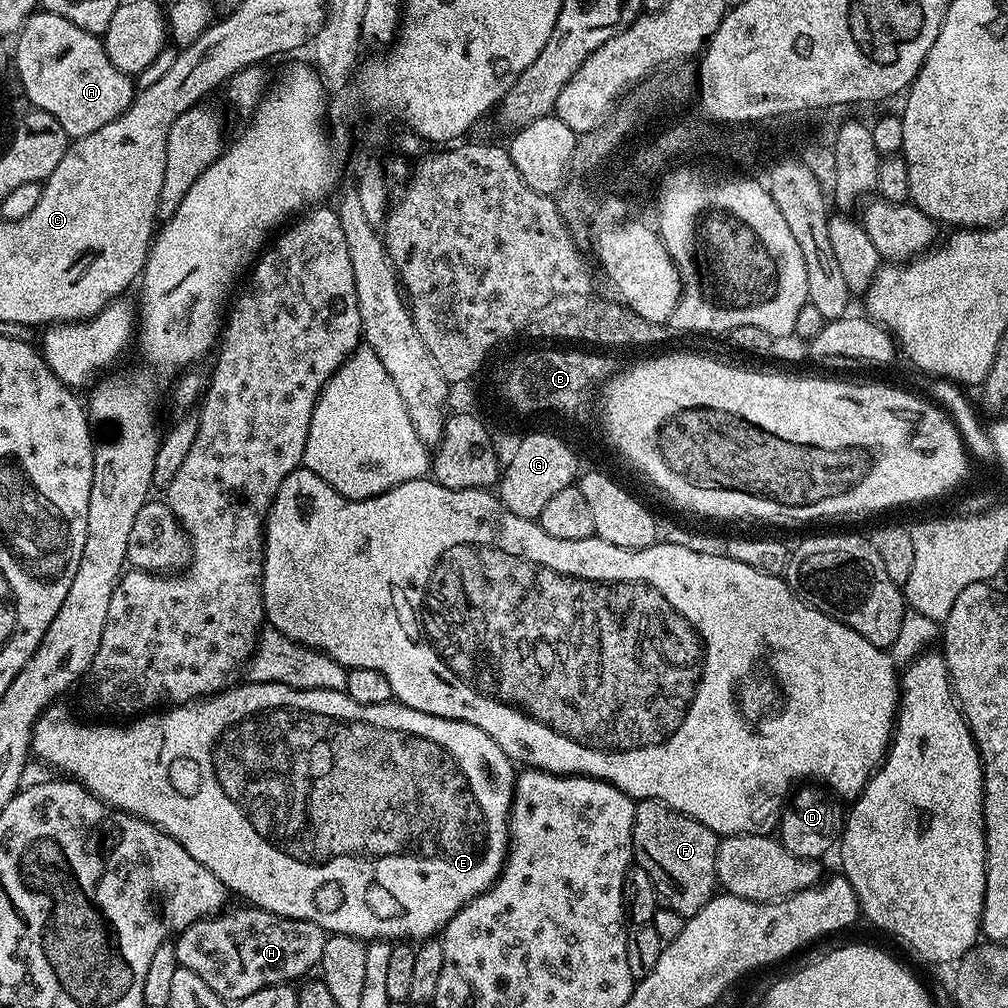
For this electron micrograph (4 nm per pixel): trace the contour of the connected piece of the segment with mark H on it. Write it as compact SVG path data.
M229 907L217 915L206 916L203 920L196 920L190 926L179 929L177 936L180 937L174 940L177 965L194 970L194 974L198 974L198 978L202 978L202 982L206 982L206 986L210 986L210 990L214 990L214 994L221 996L225 1002L250 998L250 994L258 994L258 990L275 984L299 981L311 973L308 972L311 968L313 971L314 966L319 965L329 937L322 926L309 920L279 916L261 908L240 907L244 908Z

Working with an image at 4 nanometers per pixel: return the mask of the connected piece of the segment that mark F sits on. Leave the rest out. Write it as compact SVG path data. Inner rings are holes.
M638 800L635 805L632 855L635 863L650 874L659 907L674 910L674 914L685 918L698 914L718 892L716 833L694 818L673 812L661 800Z

